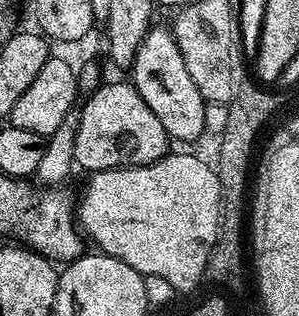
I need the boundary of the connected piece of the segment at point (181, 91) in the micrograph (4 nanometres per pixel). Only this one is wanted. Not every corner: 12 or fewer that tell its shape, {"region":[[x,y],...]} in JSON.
{"region":[[150,26],[131,82],[170,140],[206,134],[172,30]]}

